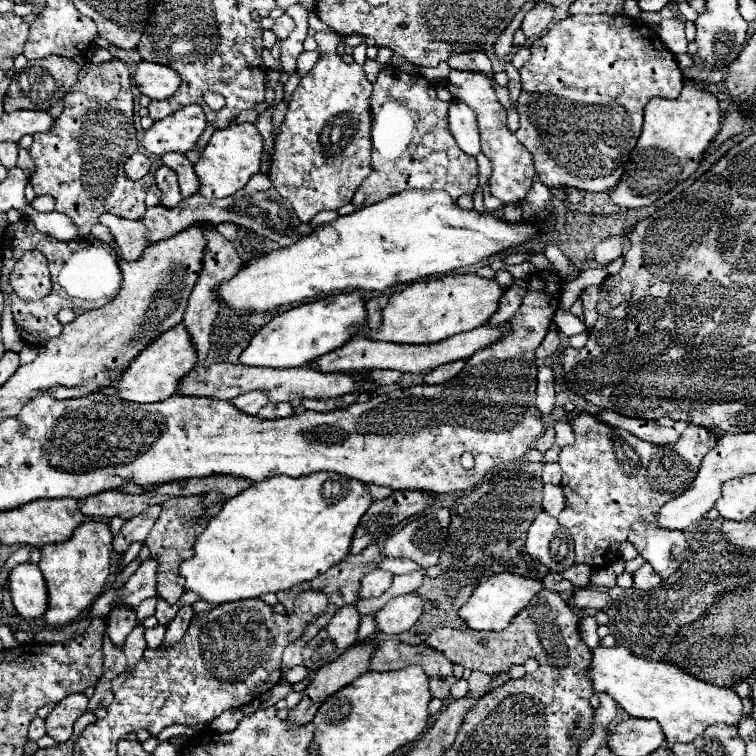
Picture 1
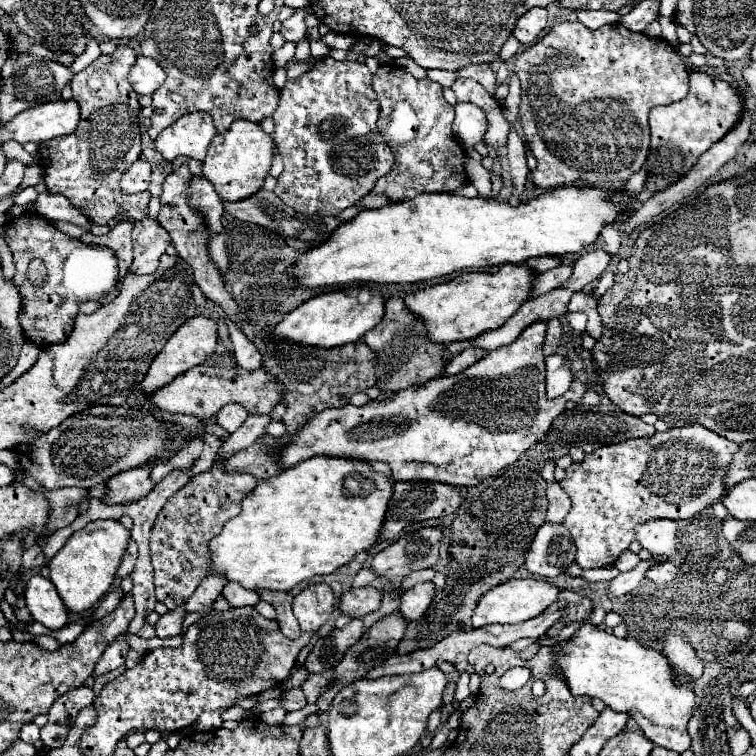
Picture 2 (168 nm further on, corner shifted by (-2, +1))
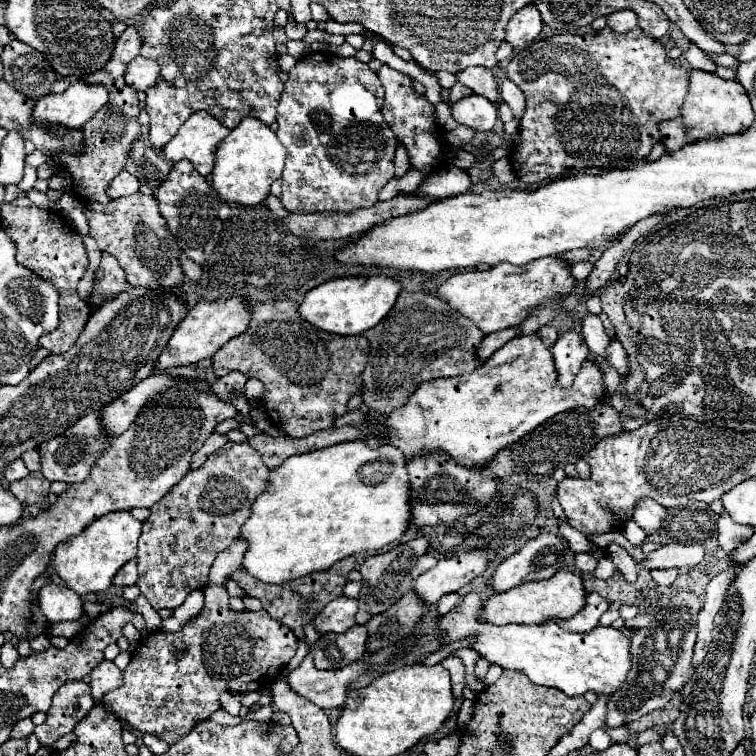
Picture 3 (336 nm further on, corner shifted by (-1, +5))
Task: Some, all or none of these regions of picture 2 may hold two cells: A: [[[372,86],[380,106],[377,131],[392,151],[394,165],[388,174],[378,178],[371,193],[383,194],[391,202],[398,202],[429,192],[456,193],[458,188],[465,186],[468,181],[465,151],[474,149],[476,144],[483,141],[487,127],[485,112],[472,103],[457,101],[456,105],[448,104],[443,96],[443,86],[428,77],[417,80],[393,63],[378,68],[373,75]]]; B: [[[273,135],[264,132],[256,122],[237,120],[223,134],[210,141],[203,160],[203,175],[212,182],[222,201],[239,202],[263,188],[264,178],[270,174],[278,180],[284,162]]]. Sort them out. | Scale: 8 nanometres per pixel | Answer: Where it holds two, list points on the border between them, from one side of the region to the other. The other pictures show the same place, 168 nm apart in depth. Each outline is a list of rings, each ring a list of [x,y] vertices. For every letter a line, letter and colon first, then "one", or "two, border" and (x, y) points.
A: two, border (453, 105), (452, 132), (455, 140), (465, 150)
B: two, border (273, 141), (272, 161), (267, 171), (269, 173)

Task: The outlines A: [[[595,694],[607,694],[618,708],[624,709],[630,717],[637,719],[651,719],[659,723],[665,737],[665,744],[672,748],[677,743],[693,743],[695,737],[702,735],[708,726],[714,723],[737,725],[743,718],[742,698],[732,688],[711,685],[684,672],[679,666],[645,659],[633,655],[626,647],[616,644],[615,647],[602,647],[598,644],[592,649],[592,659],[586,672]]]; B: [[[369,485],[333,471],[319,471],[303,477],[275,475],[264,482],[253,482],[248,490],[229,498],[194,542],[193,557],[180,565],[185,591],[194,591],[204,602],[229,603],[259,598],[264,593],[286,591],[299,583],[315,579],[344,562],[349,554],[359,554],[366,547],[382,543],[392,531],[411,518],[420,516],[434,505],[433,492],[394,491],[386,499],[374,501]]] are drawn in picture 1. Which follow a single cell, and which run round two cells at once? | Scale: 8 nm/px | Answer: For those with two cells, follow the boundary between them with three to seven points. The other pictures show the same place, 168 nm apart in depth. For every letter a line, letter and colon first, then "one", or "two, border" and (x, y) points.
A: one
B: two, border (373, 500), (357, 524), (351, 540), (350, 553)

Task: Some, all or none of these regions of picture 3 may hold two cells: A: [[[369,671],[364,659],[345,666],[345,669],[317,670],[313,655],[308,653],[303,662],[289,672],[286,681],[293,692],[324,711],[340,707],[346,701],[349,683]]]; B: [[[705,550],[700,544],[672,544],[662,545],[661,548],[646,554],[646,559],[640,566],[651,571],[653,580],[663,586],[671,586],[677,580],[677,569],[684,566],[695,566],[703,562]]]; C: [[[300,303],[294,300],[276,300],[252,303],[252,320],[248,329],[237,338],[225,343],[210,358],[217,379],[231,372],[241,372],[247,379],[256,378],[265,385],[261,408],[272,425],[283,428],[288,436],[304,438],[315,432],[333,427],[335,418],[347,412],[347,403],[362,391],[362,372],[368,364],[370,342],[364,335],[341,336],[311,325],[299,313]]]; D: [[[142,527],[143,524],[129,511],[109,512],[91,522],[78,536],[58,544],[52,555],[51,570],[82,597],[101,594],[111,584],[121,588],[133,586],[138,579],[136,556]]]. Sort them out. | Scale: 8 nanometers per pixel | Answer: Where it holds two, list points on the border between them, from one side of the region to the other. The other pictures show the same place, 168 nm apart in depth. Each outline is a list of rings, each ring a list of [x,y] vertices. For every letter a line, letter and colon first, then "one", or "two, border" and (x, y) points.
A: one
B: two, border (678, 568), (666, 567), (650, 570)
C: one
D: two, border (135, 558), (129, 559), (114, 574), (112, 583)

